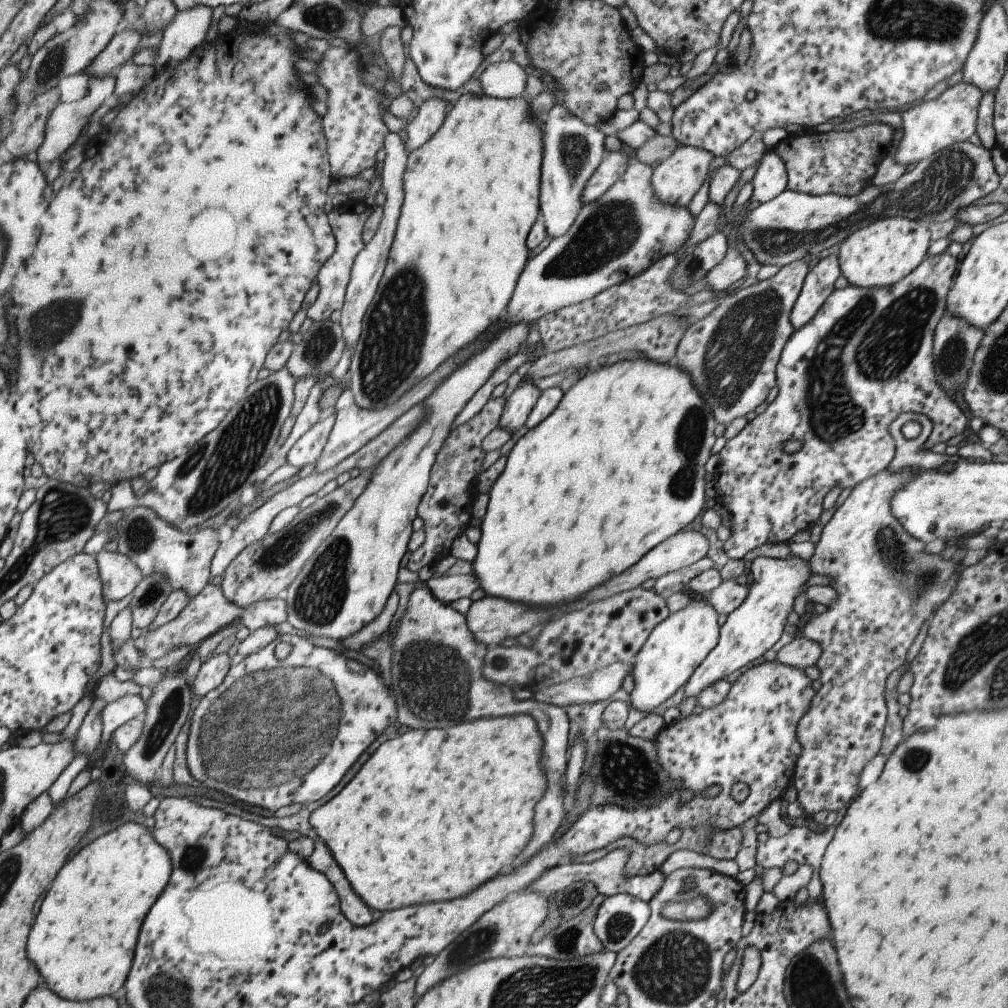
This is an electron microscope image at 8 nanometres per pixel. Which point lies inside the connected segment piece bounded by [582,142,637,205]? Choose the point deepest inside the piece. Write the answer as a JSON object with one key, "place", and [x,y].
{"place":[614,164]}

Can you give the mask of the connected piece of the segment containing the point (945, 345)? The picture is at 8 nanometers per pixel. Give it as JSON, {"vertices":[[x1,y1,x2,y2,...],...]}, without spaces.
{"vertices":[[946,311,940,319,933,340,934,370,936,370,938,386,942,386,942,390,946,394,952,395,958,388,964,388,970,374,970,368,974,364,974,354,976,354,976,350,980,346,983,334,984,330,968,326,962,318,952,316,950,312]]}

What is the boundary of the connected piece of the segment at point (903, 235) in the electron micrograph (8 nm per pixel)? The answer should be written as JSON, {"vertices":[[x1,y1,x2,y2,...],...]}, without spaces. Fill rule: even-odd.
{"vertices":[[901,216,882,217,852,232,839,244,841,274,850,285,860,288,886,288,908,276,924,260,930,246,927,220]]}

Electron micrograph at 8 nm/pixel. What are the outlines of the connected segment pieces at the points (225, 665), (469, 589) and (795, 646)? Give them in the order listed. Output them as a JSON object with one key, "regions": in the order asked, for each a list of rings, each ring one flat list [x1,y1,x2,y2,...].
{"regions":[[[228,653,211,654,206,662,202,663,200,671,191,685,191,693,201,699,211,690,218,688,224,682,231,667,231,659]],[[470,573,432,577,426,581,426,585,433,597,443,603,451,604,459,598,470,597,480,587,480,582,476,575]],[[806,636,795,638,789,642,778,652,775,660,786,666,794,666,794,668,806,668,815,666,820,656,824,652,824,648,820,648,820,644,808,640]]]}

